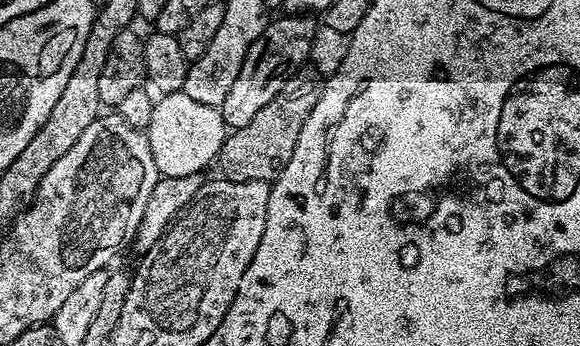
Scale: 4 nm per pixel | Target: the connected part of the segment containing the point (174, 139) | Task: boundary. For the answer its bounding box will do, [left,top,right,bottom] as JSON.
[146,90,230,177]

